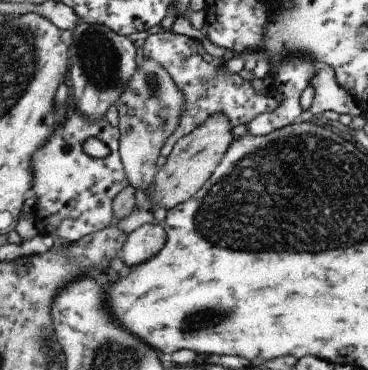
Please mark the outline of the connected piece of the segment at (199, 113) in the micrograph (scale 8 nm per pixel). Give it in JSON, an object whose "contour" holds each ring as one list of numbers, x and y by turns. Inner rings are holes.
{"contour":[[170,31,160,32,148,37,143,45,143,50,147,59,156,59,160,65,164,65,172,73,174,81,188,95,186,97,186,101,188,101,186,103,186,113,182,117,180,129,170,137,163,149,164,160,172,155,174,148,183,137,202,127,210,117,214,117,218,113,229,115,234,126,238,127,238,125,247,125,262,113,280,109,282,103,284,103,284,93,281,93,280,96,277,95,275,85,266,95,258,94,251,81,244,79,242,75,223,71,222,64,227,63,229,60,210,55,200,39]]}

